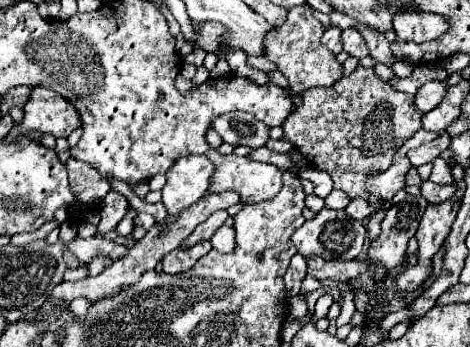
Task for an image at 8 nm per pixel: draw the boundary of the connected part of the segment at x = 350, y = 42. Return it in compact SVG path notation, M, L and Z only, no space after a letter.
M346 28L342 30L342 44L344 44L344 50L354 56L354 58L364 58L368 56L368 48L366 48L366 42L362 38L362 34L356 30L356 28Z

